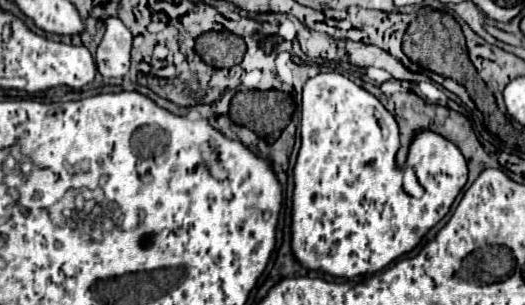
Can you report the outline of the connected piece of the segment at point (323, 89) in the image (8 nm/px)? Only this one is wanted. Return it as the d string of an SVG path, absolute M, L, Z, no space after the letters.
M323 72L307 80L301 100L301 148L293 168L291 208L291 250L303 268L321 270L341 278L379 272L401 254L413 250L427 230L449 212L453 200L467 182L467 164L461 150L435 132L417 134L415 142L411 144L405 168L413 167L415 170L417 182L425 190L421 198L411 198L405 194L402 181L387 181L387 178L401 178L403 172L395 162L397 150L397 120L373 94L337 72Z

